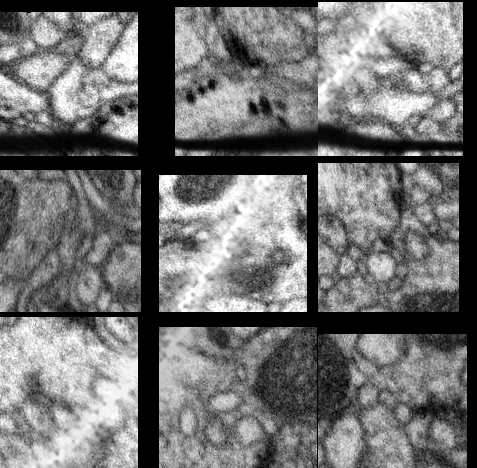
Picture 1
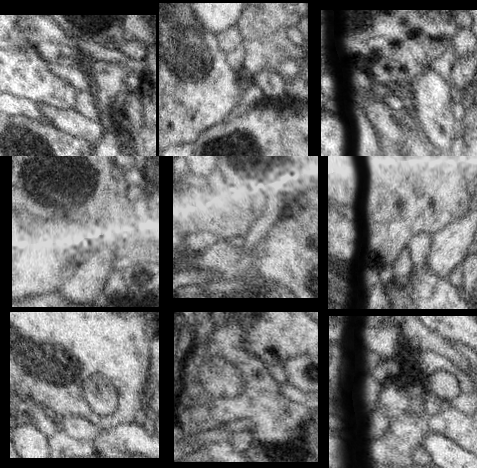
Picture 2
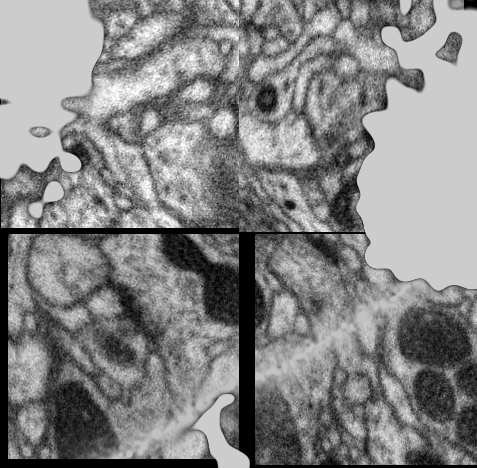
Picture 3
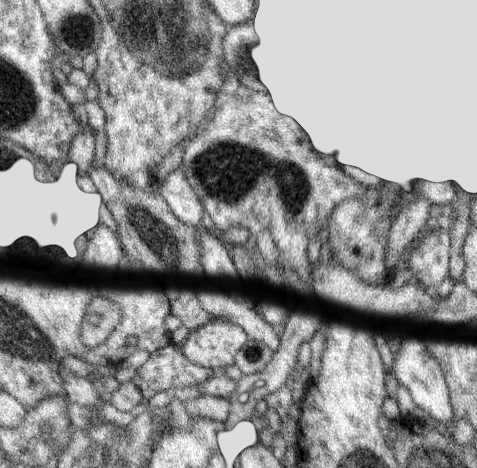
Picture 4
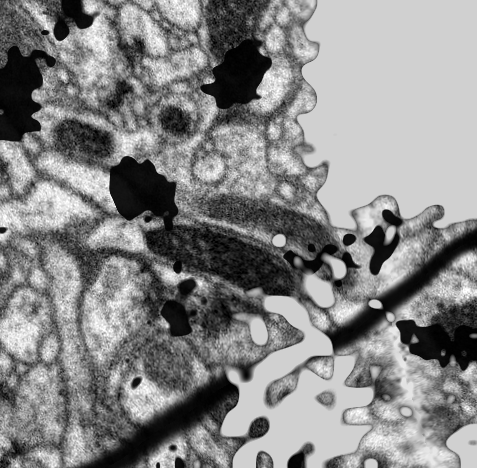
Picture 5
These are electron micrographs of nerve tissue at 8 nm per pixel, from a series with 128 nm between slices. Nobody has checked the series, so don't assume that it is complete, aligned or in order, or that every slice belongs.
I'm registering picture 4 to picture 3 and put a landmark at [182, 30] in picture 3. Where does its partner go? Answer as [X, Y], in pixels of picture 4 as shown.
[360, 368]

